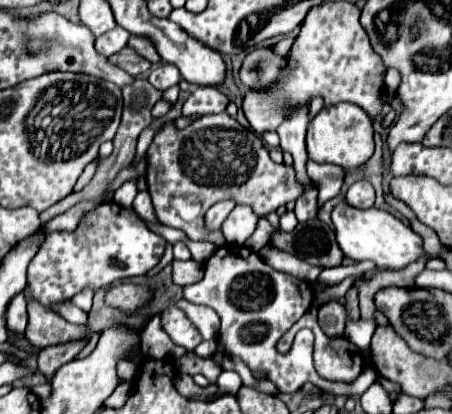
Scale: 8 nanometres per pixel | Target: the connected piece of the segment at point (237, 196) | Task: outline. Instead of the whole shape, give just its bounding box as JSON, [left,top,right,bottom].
[145,112,303,246]

